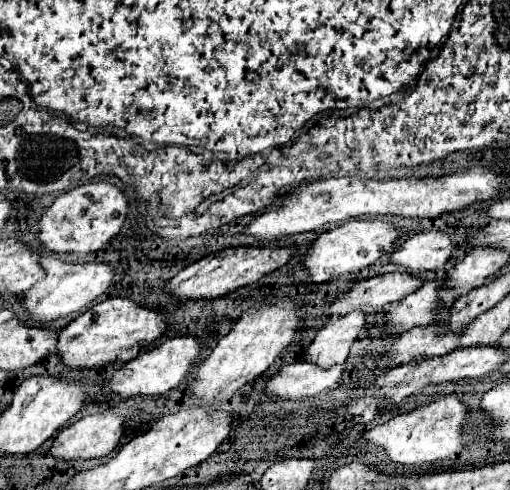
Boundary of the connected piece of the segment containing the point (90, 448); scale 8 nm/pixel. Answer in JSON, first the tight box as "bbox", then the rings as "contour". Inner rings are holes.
{"bbox":[51,411,125,459],"contour":[[[101,411],[81,417],[61,429],[51,445],[51,453],[59,459],[95,459],[109,455],[125,431],[125,421],[119,413]]]}

